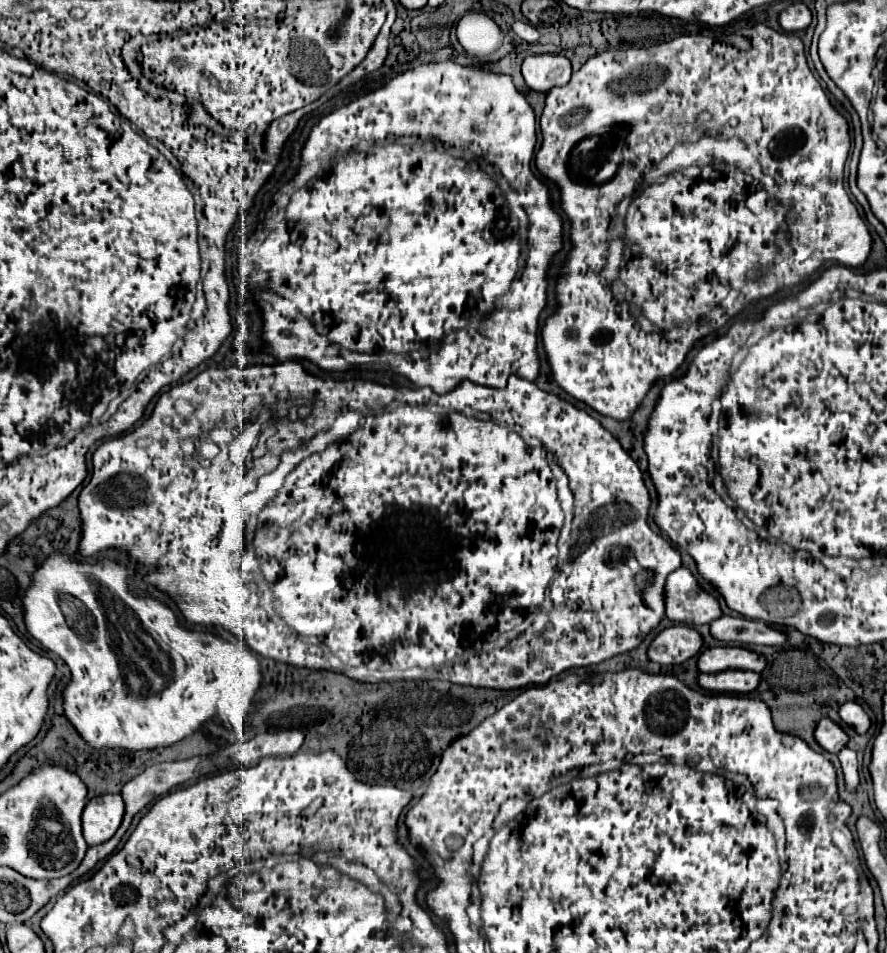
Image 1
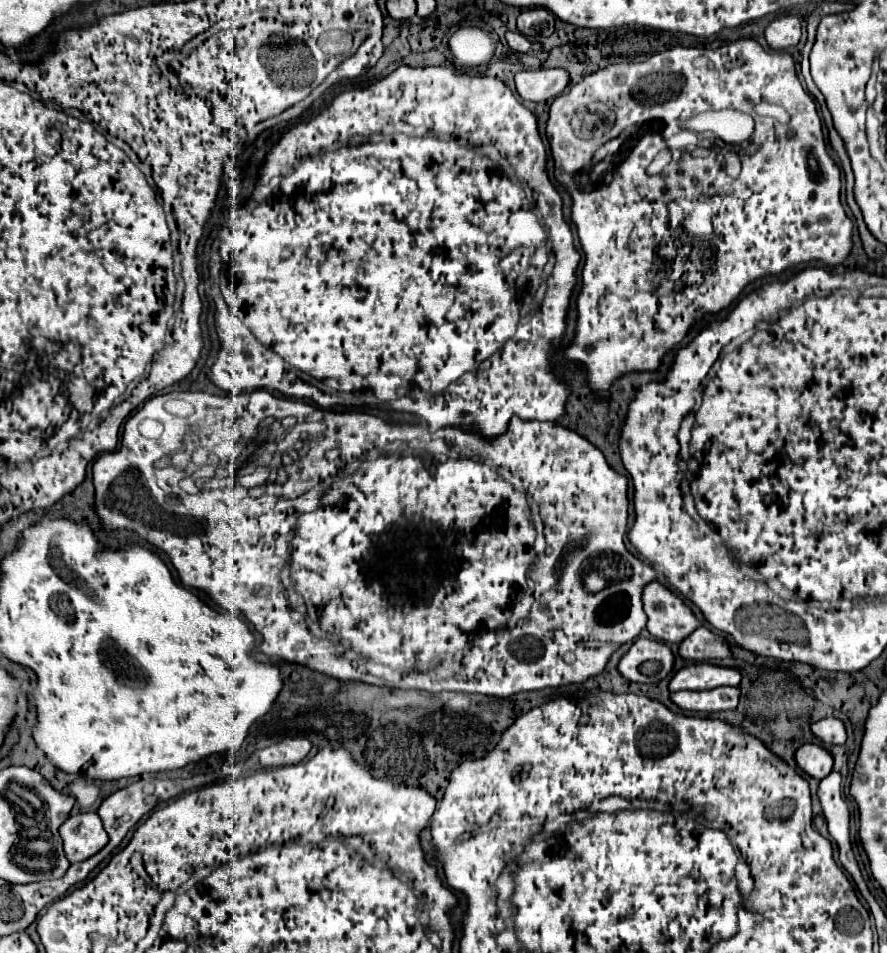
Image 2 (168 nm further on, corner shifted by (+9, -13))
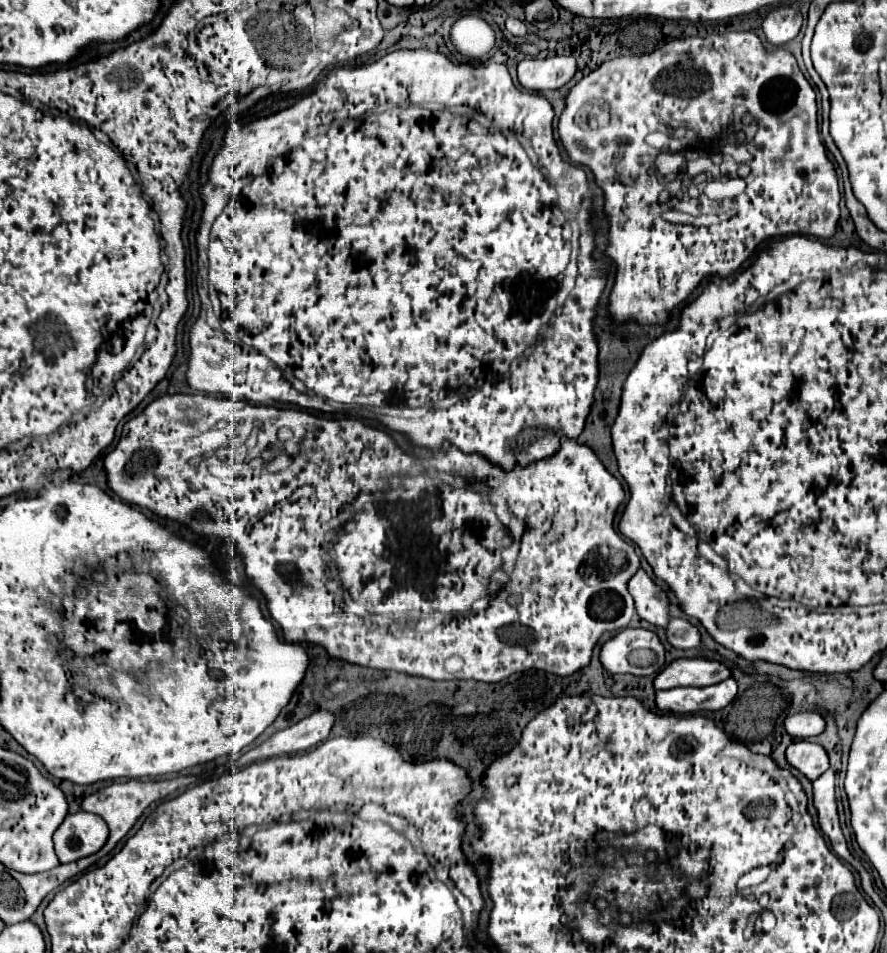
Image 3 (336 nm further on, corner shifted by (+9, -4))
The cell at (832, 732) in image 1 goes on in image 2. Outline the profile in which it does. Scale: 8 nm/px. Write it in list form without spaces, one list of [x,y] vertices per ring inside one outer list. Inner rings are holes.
[[[803,744],[795,752],[795,760],[801,770],[805,770],[807,774],[811,774],[817,780],[821,780],[823,776],[827,776],[833,770],[833,756],[821,744]]]

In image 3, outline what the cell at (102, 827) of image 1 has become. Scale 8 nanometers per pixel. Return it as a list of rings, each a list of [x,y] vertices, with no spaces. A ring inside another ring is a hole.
[[[85,811],[67,815],[53,835],[57,857],[61,863],[89,857],[105,845],[107,835],[107,823],[101,817]]]

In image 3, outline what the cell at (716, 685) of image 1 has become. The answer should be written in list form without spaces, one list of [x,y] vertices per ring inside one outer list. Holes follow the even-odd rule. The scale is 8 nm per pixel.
[[[725,679],[713,687],[677,687],[671,691],[657,691],[655,705],[663,713],[699,713],[719,711],[727,707],[737,695],[737,683]]]

